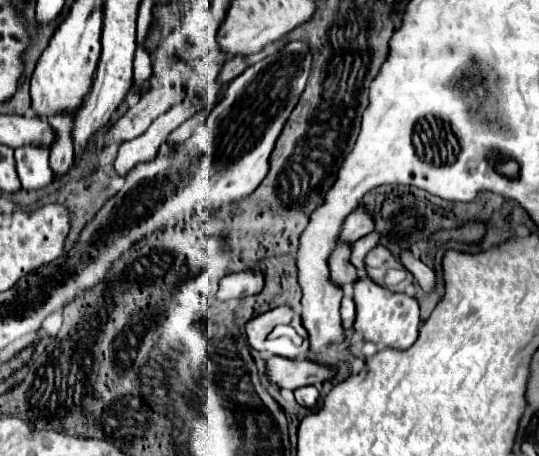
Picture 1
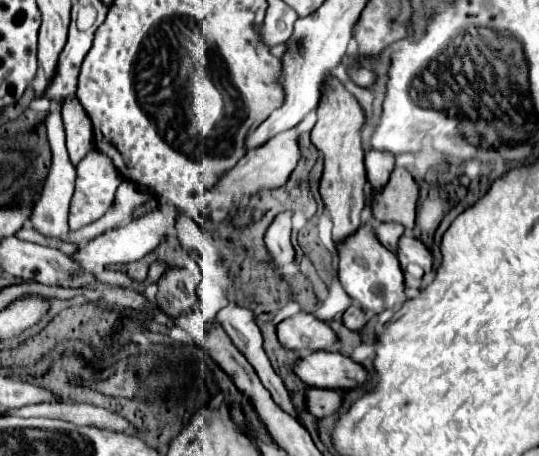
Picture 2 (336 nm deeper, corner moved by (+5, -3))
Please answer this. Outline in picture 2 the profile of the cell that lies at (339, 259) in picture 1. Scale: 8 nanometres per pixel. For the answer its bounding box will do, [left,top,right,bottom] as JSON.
[312,77,366,245]

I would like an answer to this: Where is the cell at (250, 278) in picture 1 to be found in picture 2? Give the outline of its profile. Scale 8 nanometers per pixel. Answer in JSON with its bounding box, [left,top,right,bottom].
[264,211,294,269]

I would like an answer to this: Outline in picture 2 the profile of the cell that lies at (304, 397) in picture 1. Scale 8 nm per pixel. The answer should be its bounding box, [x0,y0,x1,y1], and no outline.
[304,387,342,417]

